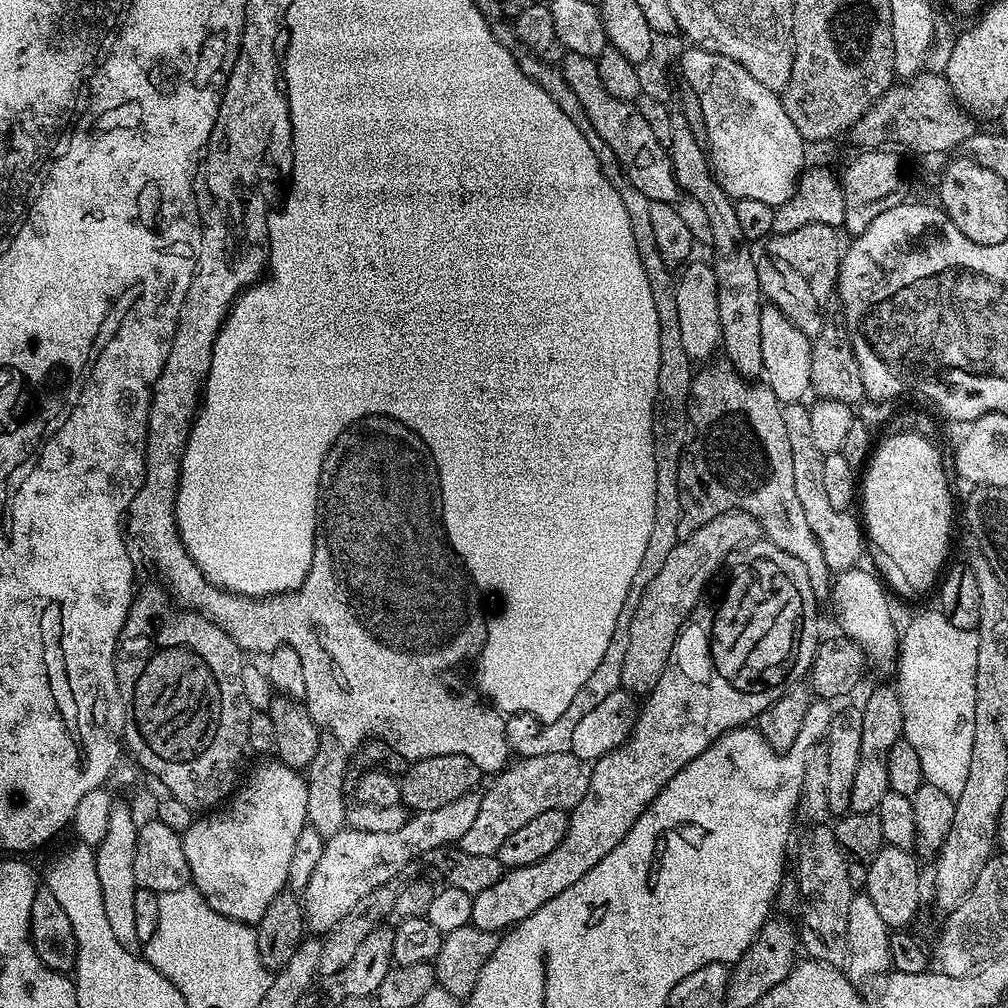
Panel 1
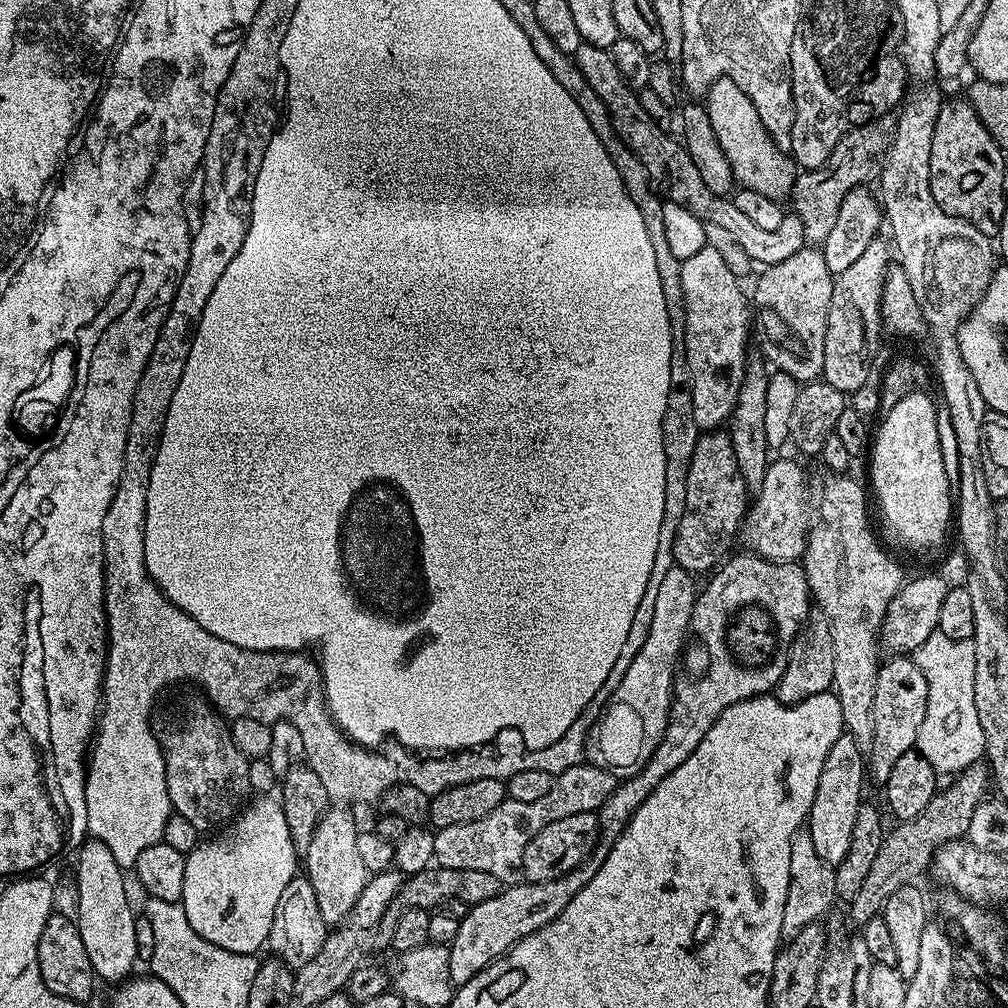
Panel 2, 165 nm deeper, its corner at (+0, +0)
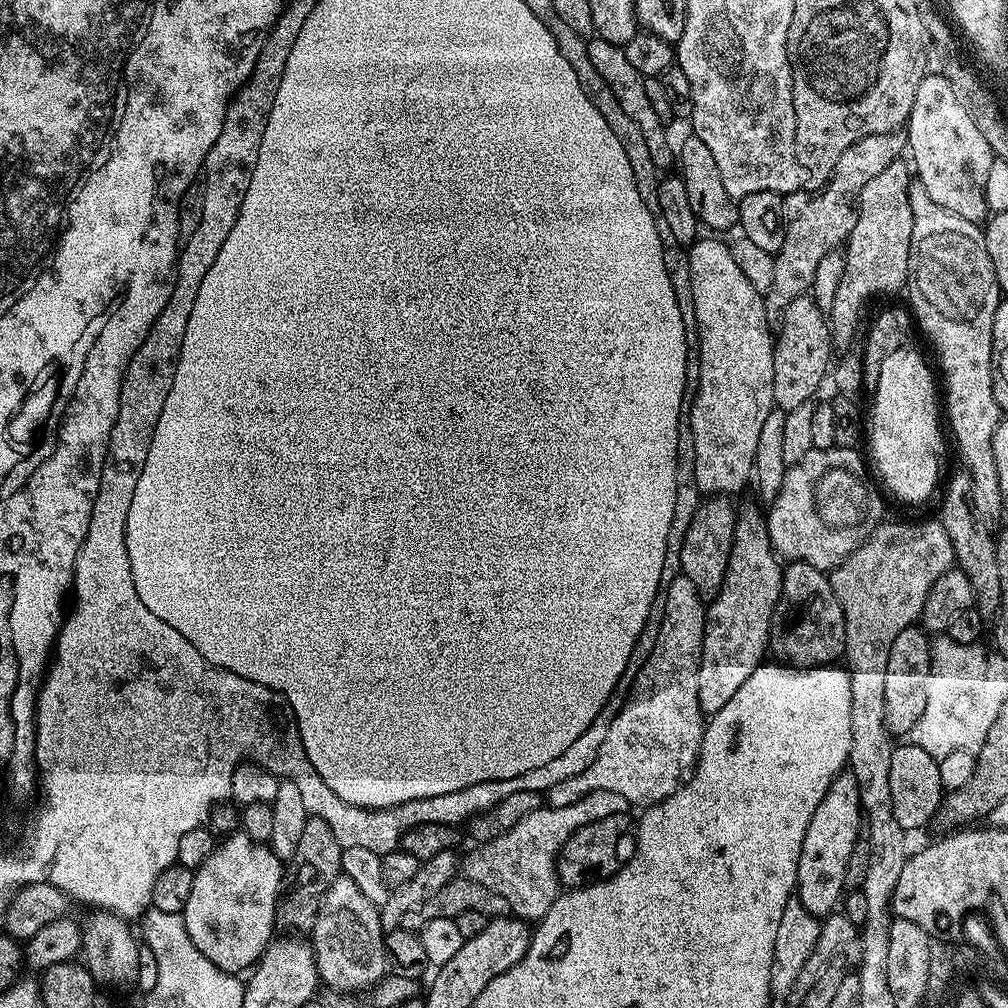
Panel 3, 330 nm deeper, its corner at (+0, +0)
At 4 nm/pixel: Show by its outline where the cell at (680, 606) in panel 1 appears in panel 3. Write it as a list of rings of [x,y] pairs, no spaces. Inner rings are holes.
[[[813,448],[810,454],[806,454],[806,458],[802,458],[802,462],[789,467],[778,498],[770,502],[769,508],[772,509],[766,512],[770,542],[785,561],[801,560],[818,570],[831,573],[851,552],[862,547],[880,527],[885,519],[881,489],[872,485],[864,469],[864,460],[858,453],[856,448]]]

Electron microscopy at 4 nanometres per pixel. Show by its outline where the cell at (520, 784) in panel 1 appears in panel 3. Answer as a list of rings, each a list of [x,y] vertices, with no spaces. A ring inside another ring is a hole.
[[[594,790],[586,794],[586,798],[574,802],[574,806],[559,803],[553,808],[542,806],[510,826],[506,834],[483,841],[468,857],[464,856],[463,875],[486,886],[486,890],[494,890],[494,894],[502,894],[511,915],[529,922],[539,922],[550,906],[556,904],[556,898],[562,892],[556,873],[556,859],[562,846],[582,826],[590,826],[590,822],[598,822],[598,818],[610,818],[610,814],[625,814],[629,808],[622,794],[614,794],[610,790]]]

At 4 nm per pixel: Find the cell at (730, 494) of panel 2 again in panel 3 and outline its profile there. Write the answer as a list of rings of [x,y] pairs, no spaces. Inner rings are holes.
[[[708,498],[701,502],[690,522],[690,530],[686,530],[686,538],[682,542],[681,573],[690,578],[690,582],[694,582],[700,599],[705,602],[716,599],[718,590],[722,590],[722,582],[726,578],[737,514],[737,509],[734,504],[732,508],[732,503],[728,498]]]

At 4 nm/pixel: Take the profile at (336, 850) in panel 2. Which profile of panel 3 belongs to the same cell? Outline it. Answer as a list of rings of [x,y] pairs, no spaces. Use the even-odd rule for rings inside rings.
[[[340,875],[321,896],[310,933],[320,984],[325,989],[345,994],[360,994],[363,988],[374,989],[386,976],[385,941],[379,907],[372,904],[348,876]]]

